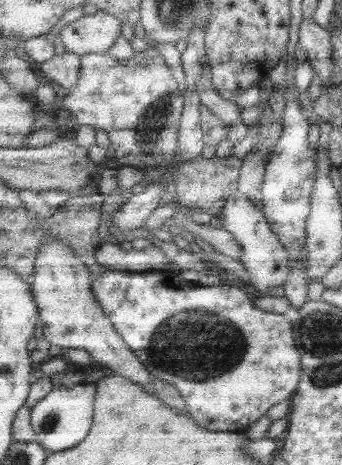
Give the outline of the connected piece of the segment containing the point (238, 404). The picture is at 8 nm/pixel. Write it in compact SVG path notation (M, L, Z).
M109 270L102 278L94 281L94 290L96 298L99 299L103 309L107 312L108 317L114 323L115 329L123 336L123 340L138 355L138 359L147 367L151 376L160 380L167 381L173 385L183 397L186 404L188 414L200 427L208 429L208 431L218 432L244 432L249 428L251 423L258 421L263 415L267 415L269 407L276 405L283 399L289 399L295 392L296 386L301 377L302 367L301 358L293 338L293 322L289 315L280 315L277 313L268 313L262 309L258 309L254 305L253 293L250 292L240 282L233 283L234 287L222 287L222 285L214 285L205 287L200 284L186 284L179 275L173 274L171 271L146 271L146 272L128 272L128 271L111 271Z

